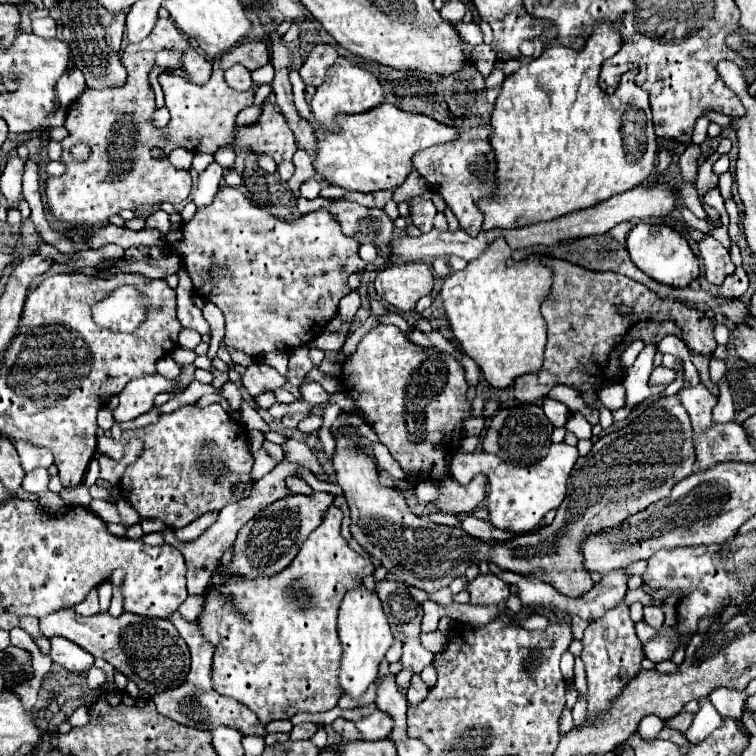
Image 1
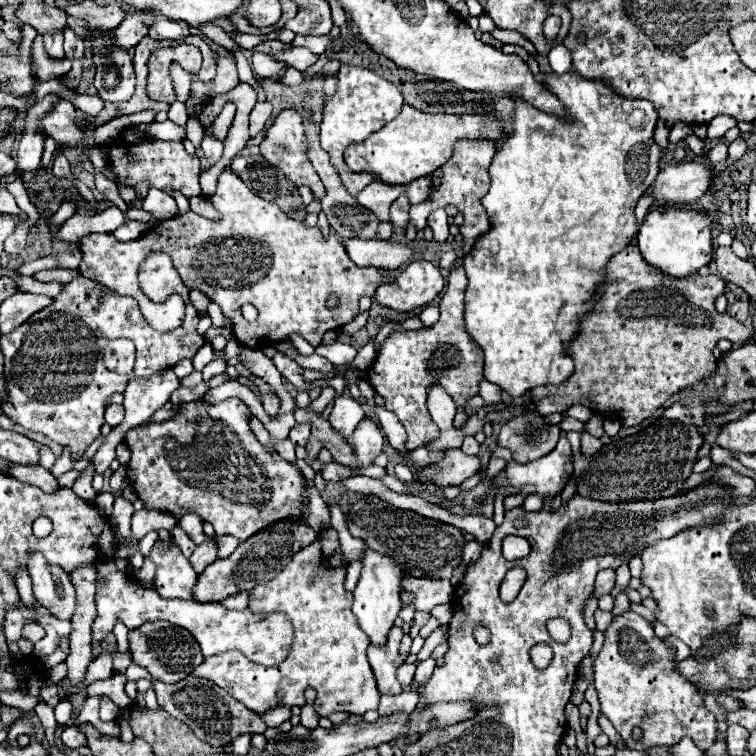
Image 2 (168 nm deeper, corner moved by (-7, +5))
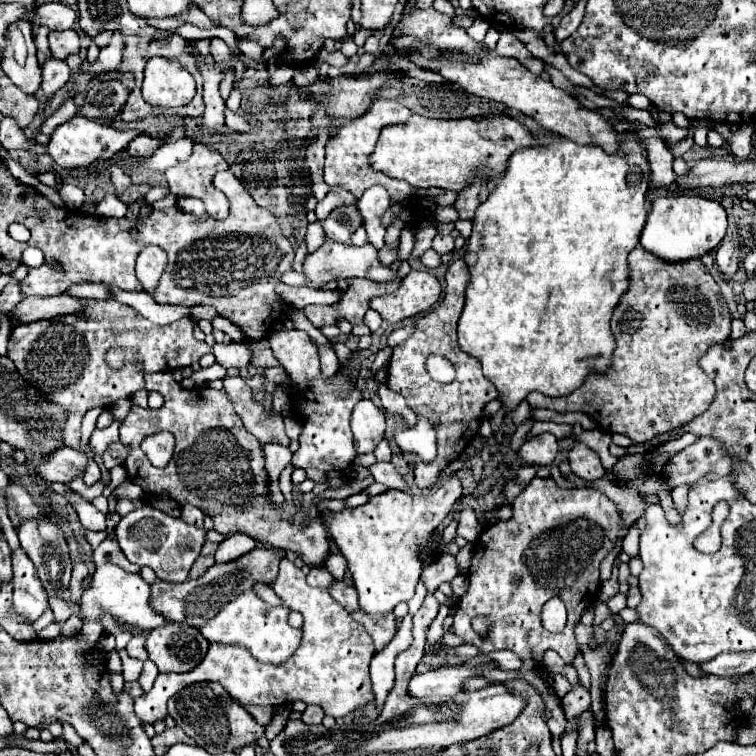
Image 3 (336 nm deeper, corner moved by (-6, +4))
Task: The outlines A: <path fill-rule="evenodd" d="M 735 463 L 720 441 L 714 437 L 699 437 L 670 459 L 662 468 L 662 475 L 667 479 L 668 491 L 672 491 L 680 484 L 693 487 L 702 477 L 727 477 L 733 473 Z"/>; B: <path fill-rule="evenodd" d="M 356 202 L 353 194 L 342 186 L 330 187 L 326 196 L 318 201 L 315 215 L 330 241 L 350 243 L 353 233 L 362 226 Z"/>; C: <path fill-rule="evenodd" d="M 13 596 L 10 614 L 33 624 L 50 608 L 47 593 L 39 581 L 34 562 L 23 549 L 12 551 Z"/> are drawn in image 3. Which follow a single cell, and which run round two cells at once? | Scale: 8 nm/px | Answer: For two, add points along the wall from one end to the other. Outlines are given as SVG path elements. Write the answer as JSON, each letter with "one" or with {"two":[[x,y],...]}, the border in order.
{"A":"one","B":{"two":[[355,205],[352,203],[337,205],[320,220]]},"C":"one"}

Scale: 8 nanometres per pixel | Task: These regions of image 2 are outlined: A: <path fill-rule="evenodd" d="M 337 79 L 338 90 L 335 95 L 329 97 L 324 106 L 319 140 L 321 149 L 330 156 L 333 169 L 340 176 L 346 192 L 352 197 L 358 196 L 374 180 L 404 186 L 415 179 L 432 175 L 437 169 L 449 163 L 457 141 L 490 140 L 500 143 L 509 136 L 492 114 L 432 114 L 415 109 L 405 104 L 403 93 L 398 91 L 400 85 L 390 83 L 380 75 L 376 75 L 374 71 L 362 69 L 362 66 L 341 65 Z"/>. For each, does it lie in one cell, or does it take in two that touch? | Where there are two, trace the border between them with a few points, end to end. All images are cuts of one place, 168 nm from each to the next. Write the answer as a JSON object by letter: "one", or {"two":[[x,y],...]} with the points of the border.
{"A":{"two":[[404,103],[394,118],[343,153],[344,161],[352,170],[370,170],[377,179]]}}

